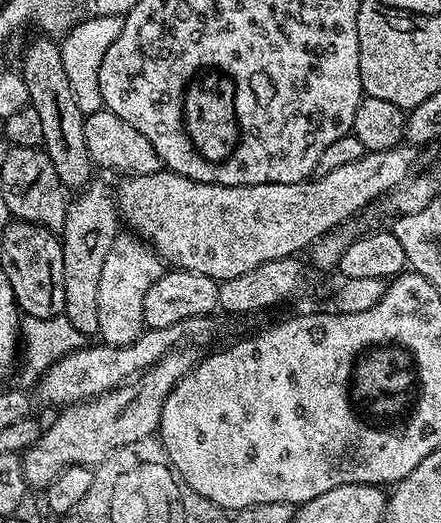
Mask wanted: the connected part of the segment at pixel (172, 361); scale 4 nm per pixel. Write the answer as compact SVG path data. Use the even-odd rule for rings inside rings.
M181 346L167 352L154 366L150 366L150 376L146 378L146 388L138 396L134 396L120 414L108 414L106 392L93 396L90 400L82 400L79 404L70 404L52 425L45 427L40 433L38 442L31 444L20 456L20 465L24 471L24 480L29 489L47 489L55 476L63 468L74 464L95 466L101 464L108 455L123 444L138 442L142 438L153 435L160 427L162 418L162 398L167 398L174 386L197 363L198 356L191 352L191 347ZM154 398L154 402L148 402ZM138 400L142 400L142 408L138 408Z

